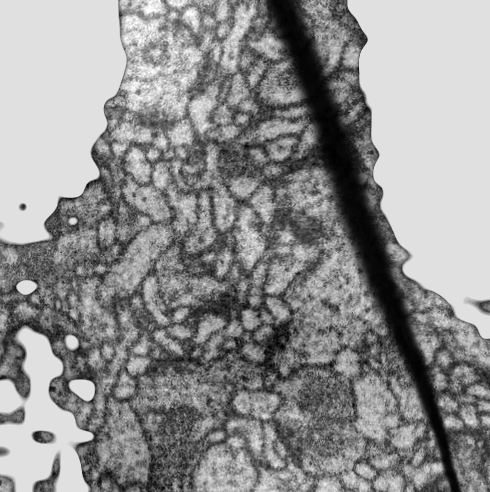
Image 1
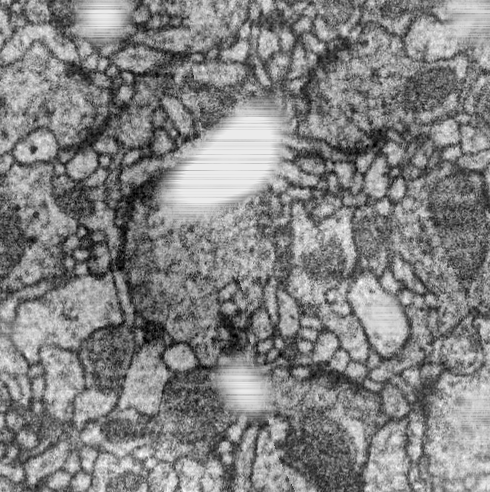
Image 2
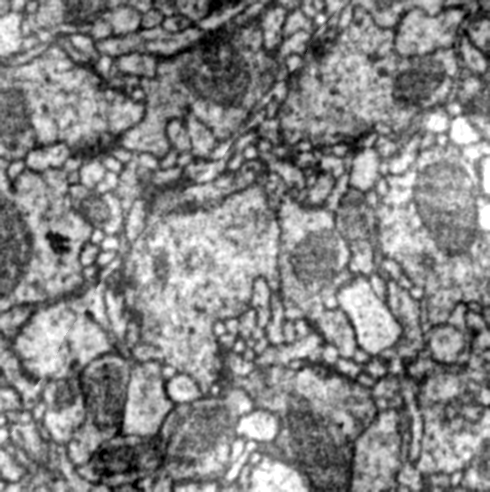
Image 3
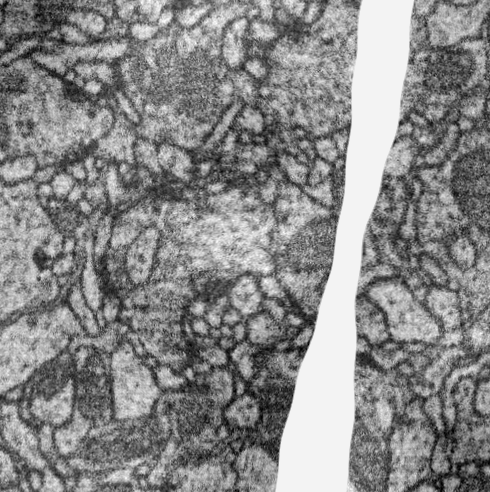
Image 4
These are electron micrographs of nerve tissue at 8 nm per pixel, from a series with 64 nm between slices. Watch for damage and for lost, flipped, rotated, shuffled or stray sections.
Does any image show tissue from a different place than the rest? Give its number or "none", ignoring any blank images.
none

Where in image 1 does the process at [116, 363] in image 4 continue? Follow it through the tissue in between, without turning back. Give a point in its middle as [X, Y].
[377, 411]

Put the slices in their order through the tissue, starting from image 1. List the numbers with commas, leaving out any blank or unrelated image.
1, 2, 3, 4

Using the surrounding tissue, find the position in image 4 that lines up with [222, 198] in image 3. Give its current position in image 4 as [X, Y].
[209, 184]

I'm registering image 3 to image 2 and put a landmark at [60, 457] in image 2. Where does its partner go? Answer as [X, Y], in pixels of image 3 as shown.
[56, 487]

